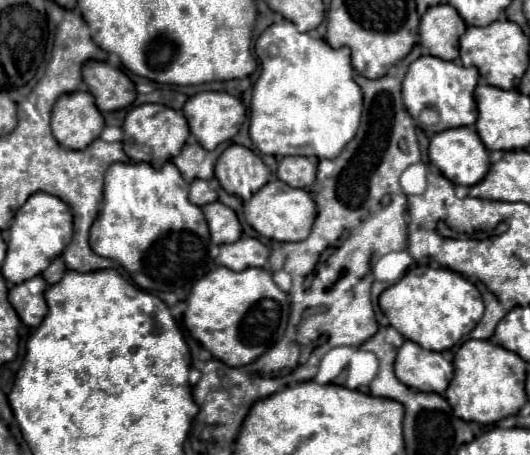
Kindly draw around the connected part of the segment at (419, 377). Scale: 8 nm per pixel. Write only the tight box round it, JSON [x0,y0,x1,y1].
[394,341,454,393]

